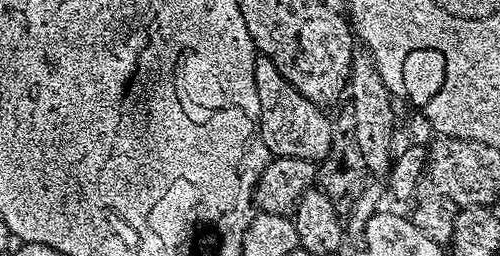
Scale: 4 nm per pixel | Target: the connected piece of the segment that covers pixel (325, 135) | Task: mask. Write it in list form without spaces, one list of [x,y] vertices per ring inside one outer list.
[[[259,55],[255,60],[254,102],[259,102],[259,115],[257,114],[257,130],[263,144],[269,148],[272,156],[293,157],[304,159],[312,165],[322,163],[323,159],[331,152],[332,120],[324,108],[317,106],[309,97],[301,97],[285,77],[273,65],[267,55]]]

